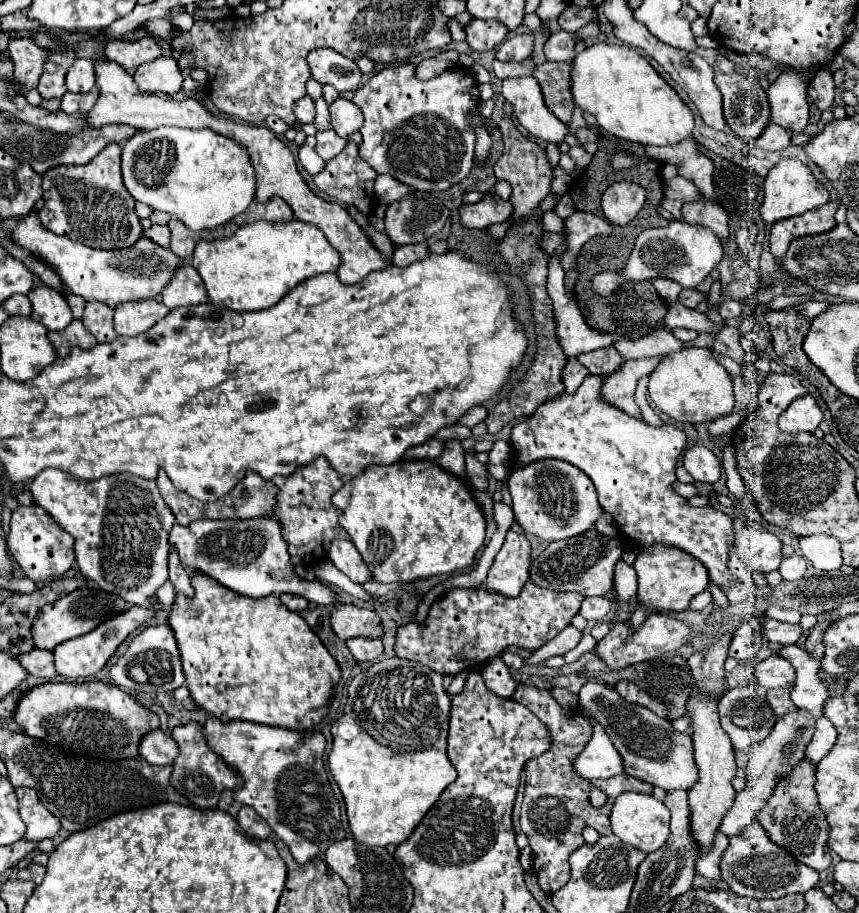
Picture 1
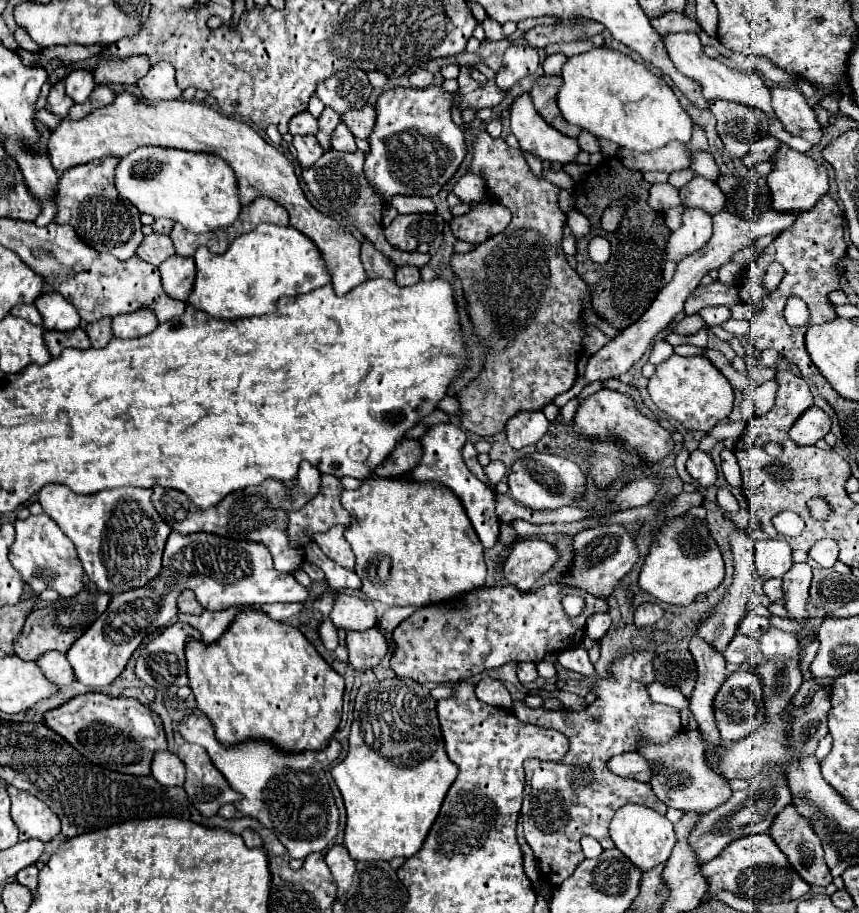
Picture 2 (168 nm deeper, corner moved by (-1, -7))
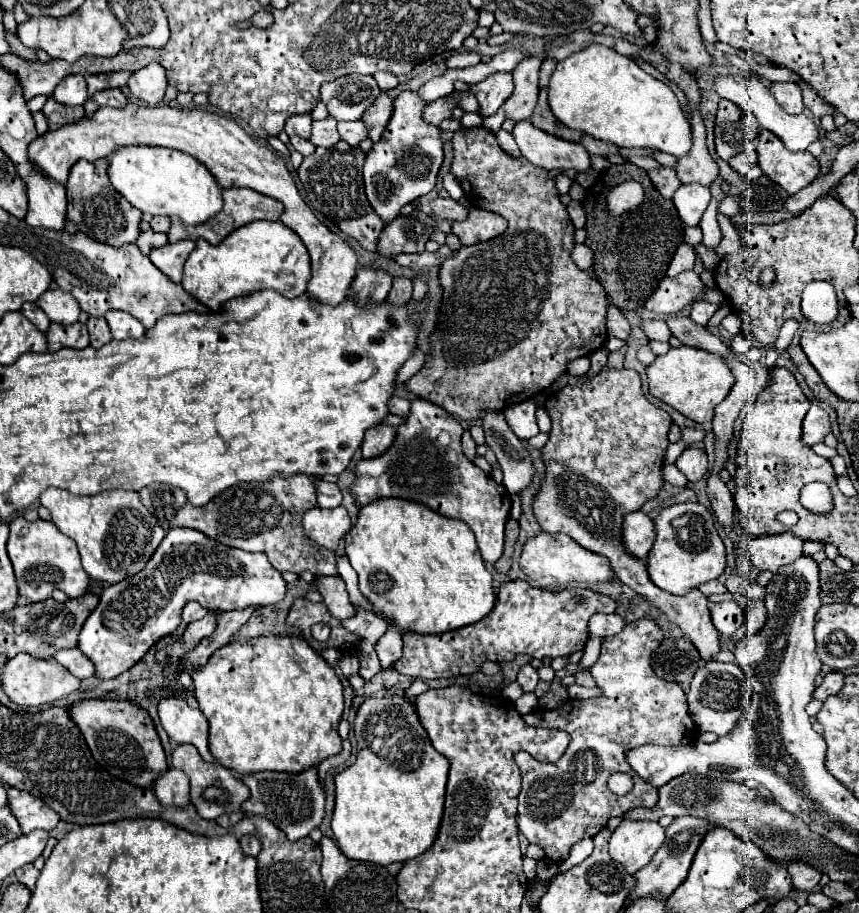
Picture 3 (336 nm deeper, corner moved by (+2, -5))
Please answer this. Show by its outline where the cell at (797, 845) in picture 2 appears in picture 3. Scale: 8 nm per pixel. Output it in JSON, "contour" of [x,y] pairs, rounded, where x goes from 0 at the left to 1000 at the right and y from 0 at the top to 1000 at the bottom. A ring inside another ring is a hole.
{"contour":[[[925,943],[925,947],[916,947],[916,954],[923,963],[923,974],[928,976],[946,976],[953,969],[956,956],[951,952],[944,952],[942,947],[935,947],[935,943]]]}

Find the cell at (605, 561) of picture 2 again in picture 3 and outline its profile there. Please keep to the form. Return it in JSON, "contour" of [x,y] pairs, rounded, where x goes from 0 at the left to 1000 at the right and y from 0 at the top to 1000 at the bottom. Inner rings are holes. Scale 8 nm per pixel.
{"contour":[[[737,560],[725,568],[725,597],[728,604],[737,610],[753,610],[760,590],[763,590],[763,582],[760,582],[760,571],[746,562],[746,560]]]}

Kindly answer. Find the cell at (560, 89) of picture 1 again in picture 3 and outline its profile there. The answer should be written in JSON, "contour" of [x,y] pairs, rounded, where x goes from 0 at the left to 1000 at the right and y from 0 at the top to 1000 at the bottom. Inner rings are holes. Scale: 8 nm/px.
{"contour":[[[632,95],[627,100],[627,111],[625,111],[625,117],[618,126],[618,135],[627,141],[632,141],[634,146],[641,146],[646,150],[653,150],[653,152],[660,152],[660,154],[674,154],[676,152],[676,146],[669,143],[669,141],[660,141],[655,135],[648,133],[648,128],[641,124],[639,115],[637,115],[637,95]]]}

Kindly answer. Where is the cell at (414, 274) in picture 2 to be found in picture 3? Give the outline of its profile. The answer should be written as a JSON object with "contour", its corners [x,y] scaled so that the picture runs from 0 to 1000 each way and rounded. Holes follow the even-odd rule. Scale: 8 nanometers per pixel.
{"contour":[[[460,303],[458,306],[458,317],[453,319],[453,332],[458,334],[467,334],[474,332],[478,327],[478,319],[481,319],[481,310],[476,303]]]}

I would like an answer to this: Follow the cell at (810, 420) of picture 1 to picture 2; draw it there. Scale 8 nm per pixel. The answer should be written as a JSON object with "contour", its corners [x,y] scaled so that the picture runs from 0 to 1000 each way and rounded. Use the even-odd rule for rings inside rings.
{"contour":[[[943,446],[929,463],[920,470],[920,479],[929,487],[948,487],[952,481],[959,481],[959,476],[966,472],[966,457],[952,448]]]}

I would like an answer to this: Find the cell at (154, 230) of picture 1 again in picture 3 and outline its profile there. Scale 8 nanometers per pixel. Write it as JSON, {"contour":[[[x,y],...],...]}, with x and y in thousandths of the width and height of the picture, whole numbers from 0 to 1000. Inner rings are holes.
{"contour":[[[169,253],[169,255],[164,255],[162,257],[162,262],[159,262],[159,271],[164,273],[164,277],[166,279],[173,279],[176,277],[176,273],[180,273],[180,271],[190,271],[190,268],[194,268],[197,264],[194,264],[194,257],[190,257],[190,255],[180,255],[180,253]]]}

